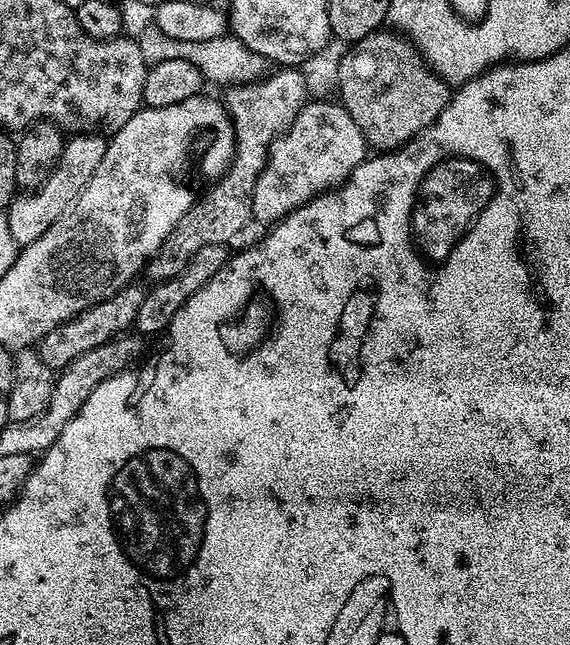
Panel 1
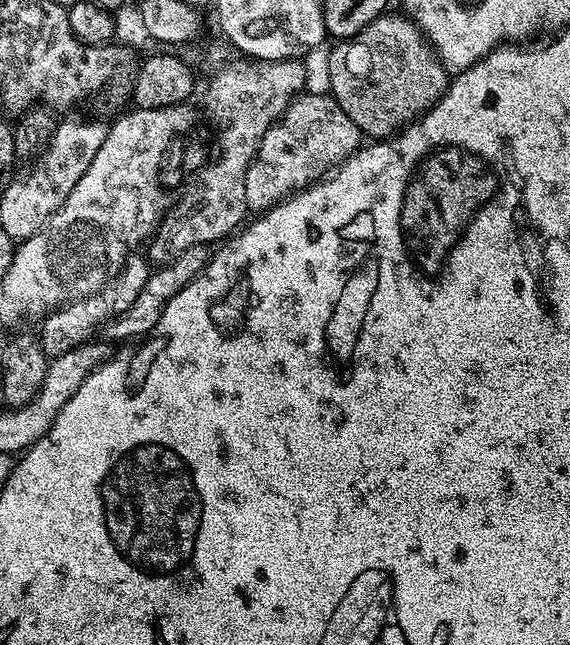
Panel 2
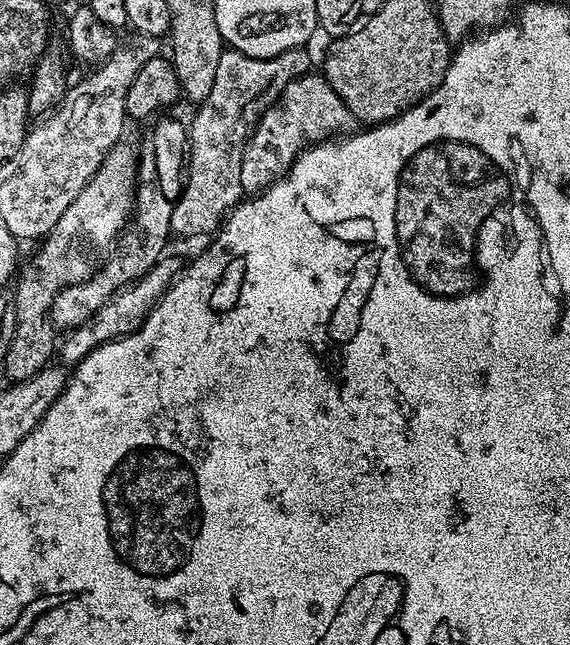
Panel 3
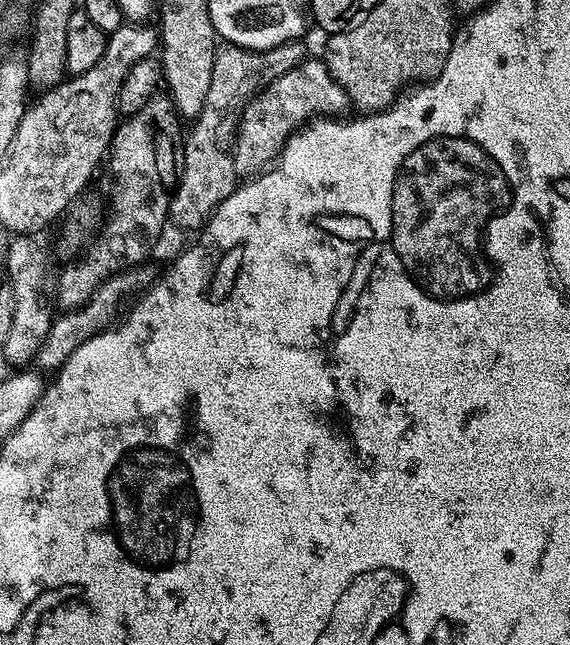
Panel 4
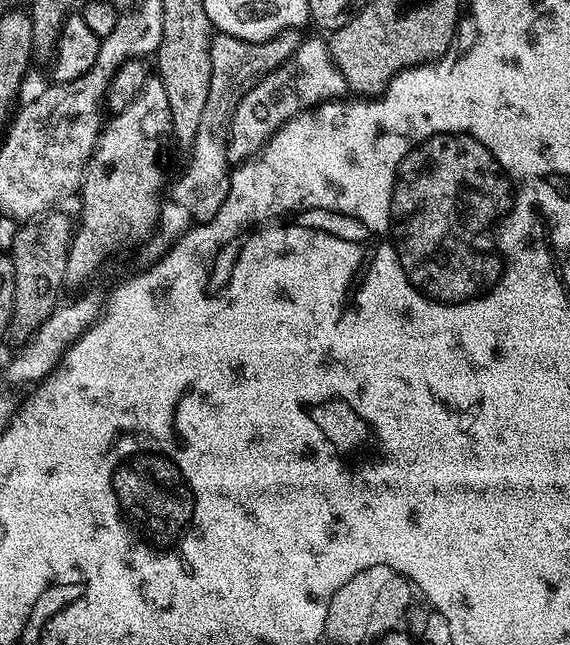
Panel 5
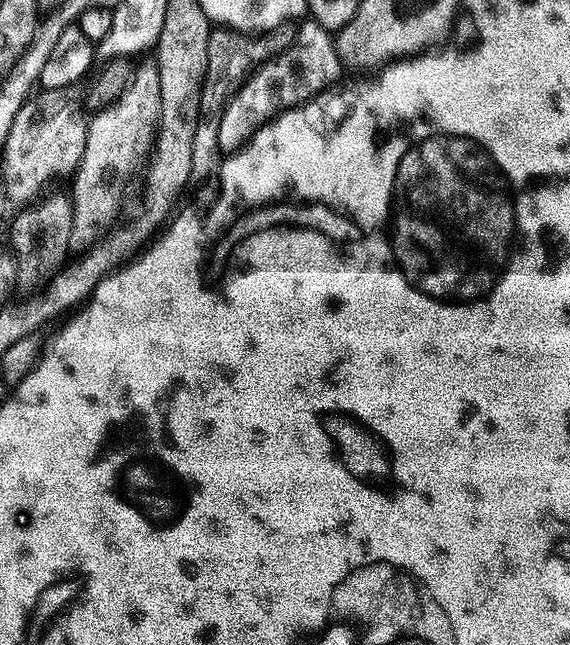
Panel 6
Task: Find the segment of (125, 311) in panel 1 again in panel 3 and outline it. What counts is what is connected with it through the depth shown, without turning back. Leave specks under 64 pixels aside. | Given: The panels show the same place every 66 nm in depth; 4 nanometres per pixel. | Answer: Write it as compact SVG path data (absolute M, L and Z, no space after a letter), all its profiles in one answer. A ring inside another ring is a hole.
M145 158L138 164L138 180L134 211L126 225L126 231L117 239L114 247L107 253L106 259L97 268L90 279L81 284L69 284L61 287L52 297L51 318L53 325L60 330L71 330L90 318L112 295L126 289L133 281L142 278L165 255L164 247L168 236L173 235L170 226L173 201L162 194L153 177L153 161Z

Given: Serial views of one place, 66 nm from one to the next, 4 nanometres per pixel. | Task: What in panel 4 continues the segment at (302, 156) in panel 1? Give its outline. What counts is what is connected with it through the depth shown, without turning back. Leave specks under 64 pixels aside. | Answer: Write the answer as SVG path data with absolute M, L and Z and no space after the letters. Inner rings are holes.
M305 58L294 70L286 70L282 78L264 85L244 107L236 138L232 142L232 161L237 177L248 178L269 165L279 156L288 137L301 126L317 118L332 118L349 107L346 90L338 84L323 59Z

